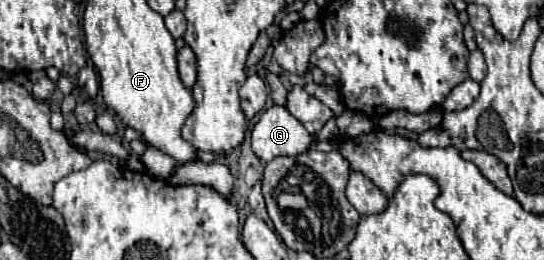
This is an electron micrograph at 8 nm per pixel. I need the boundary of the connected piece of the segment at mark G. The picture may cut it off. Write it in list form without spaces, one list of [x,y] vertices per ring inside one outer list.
[[[274,104],[252,128],[252,150],[264,162],[276,156],[298,156],[306,152],[312,142],[318,142],[316,134],[310,134],[286,106]]]

